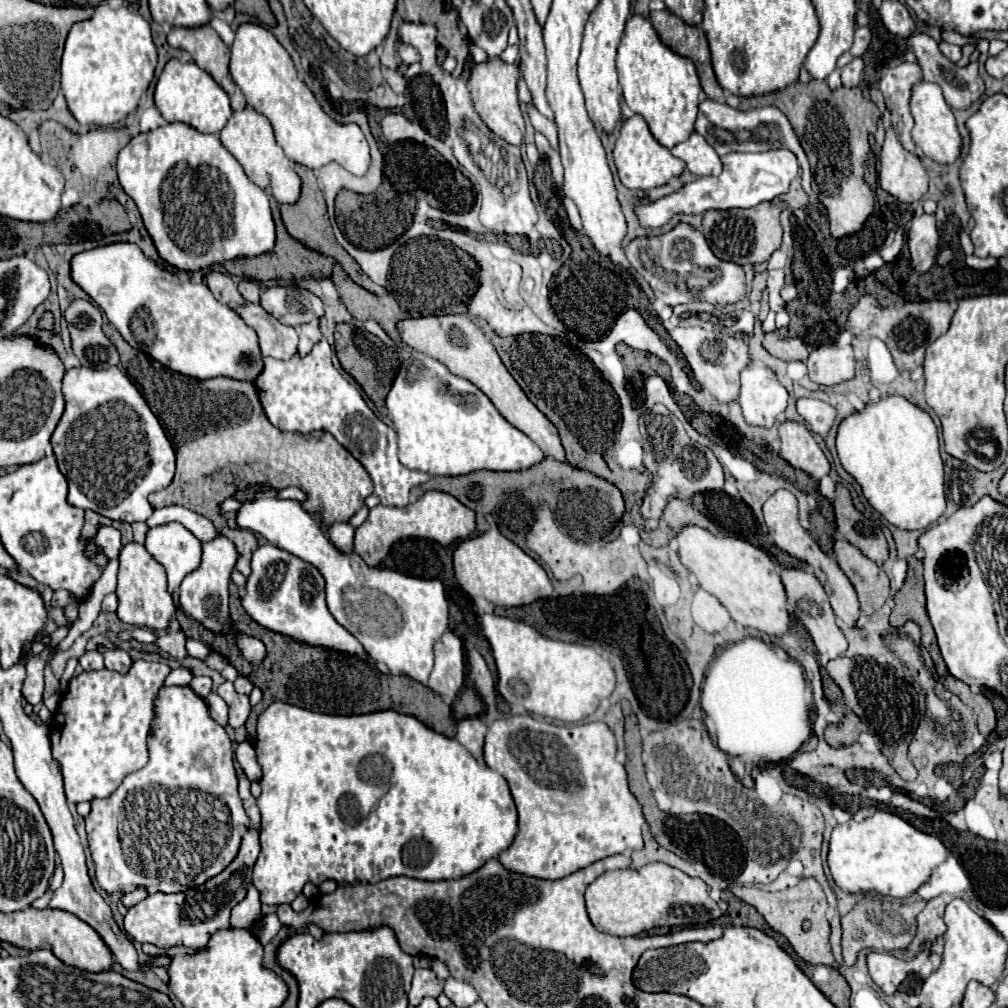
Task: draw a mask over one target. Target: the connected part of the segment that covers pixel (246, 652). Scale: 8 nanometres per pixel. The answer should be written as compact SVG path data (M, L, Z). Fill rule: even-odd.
M237 636L237 642L243 650L243 656L249 662L259 662L261 658L265 658L265 646L261 640L257 638L249 638L249 636Z

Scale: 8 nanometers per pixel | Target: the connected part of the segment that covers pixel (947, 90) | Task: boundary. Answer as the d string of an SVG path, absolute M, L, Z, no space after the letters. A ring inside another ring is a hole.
M915 32L915 34L909 38L909 42L913 44L913 52L915 52L915 56L917 56L917 62L919 62L921 68L923 68L923 80L939 84L941 90L943 90L945 102L947 102L951 108L955 108L955 110L965 110L965 108L969 108L973 102L977 102L977 100L985 94L985 82L983 82L981 76L977 74L977 68L965 70L965 68L959 68L957 64L953 64L951 60L947 60L947 58L939 52L937 42L935 42L929 34L919 34L919 32Z

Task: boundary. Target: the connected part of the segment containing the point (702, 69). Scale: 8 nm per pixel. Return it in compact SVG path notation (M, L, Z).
M669 10L651 12L649 20L653 22L653 28L657 30L663 44L667 44L673 52L693 60L699 80L701 80L701 88L705 90L707 98L723 102L725 92L713 74L711 54L709 54L709 44L707 44L705 32L699 26L691 26L691 24L683 22L679 16L671 14Z

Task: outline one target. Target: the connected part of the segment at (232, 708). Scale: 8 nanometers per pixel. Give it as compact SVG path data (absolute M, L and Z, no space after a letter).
M223 682L217 688L217 694L227 702L229 706L229 726L231 728L239 728L245 724L245 720L251 714L251 704L249 704L249 696L245 694L237 694L231 682Z

